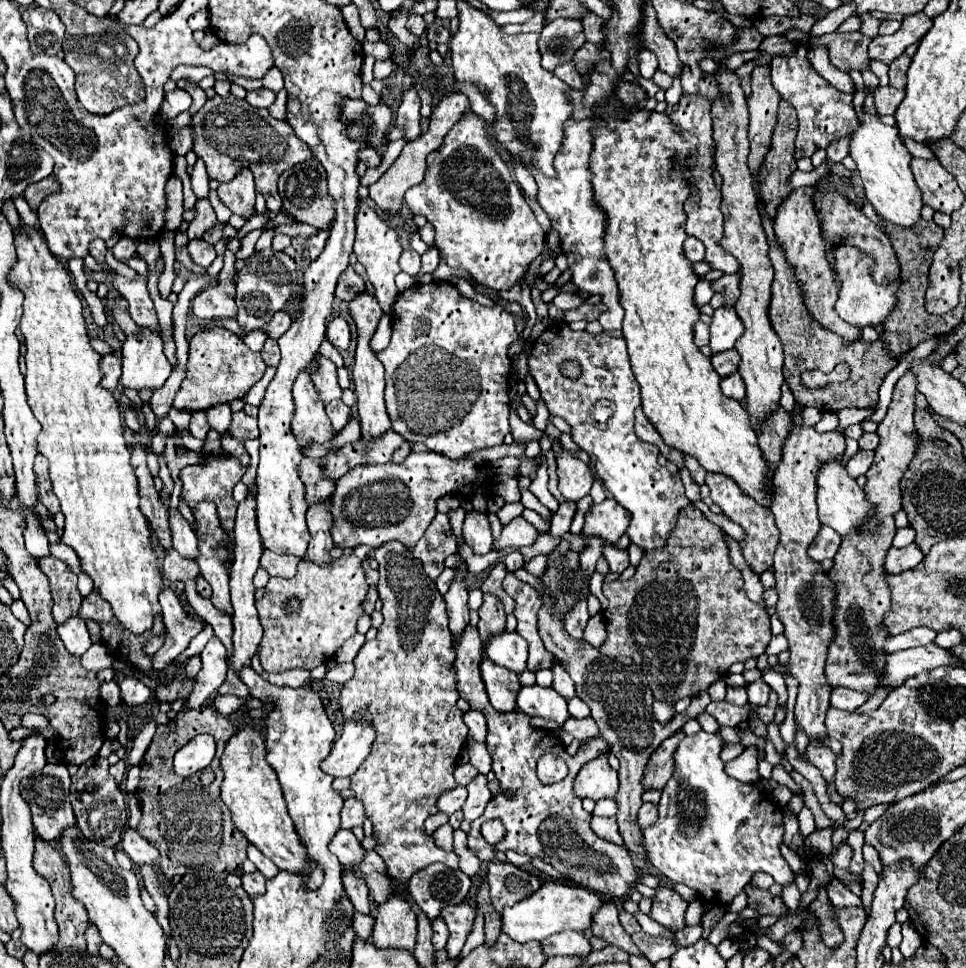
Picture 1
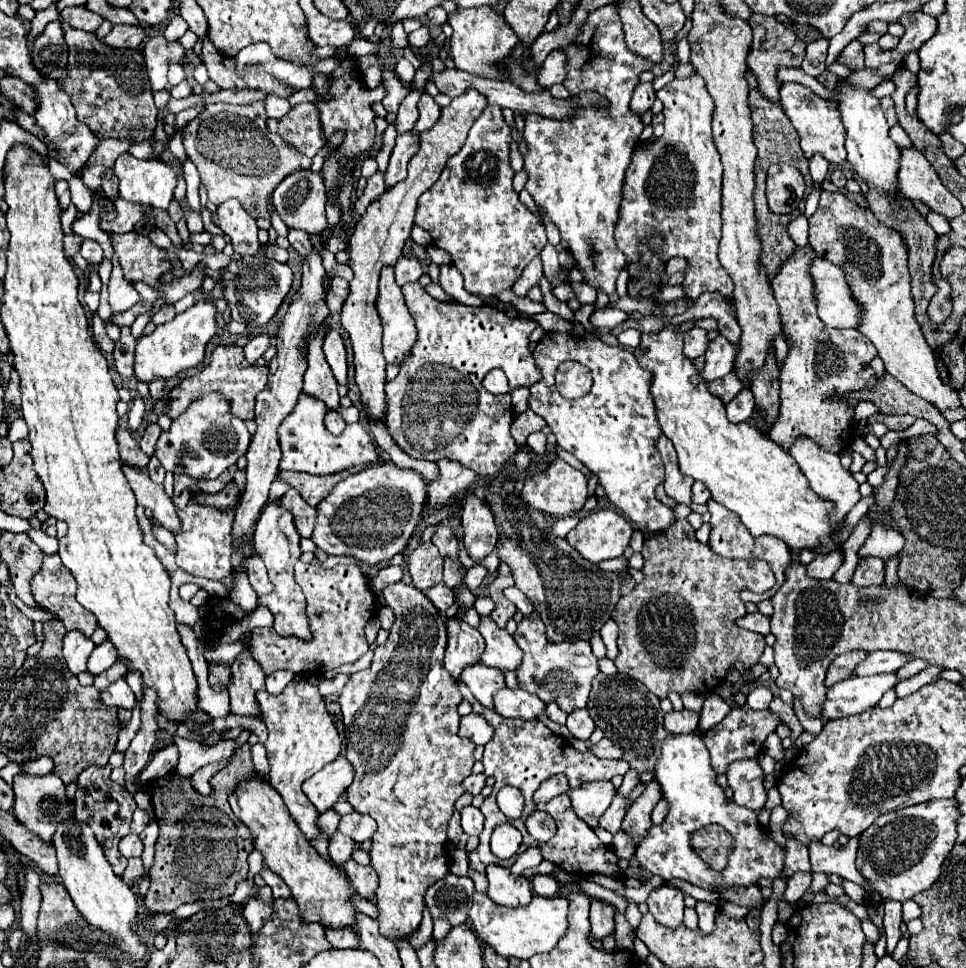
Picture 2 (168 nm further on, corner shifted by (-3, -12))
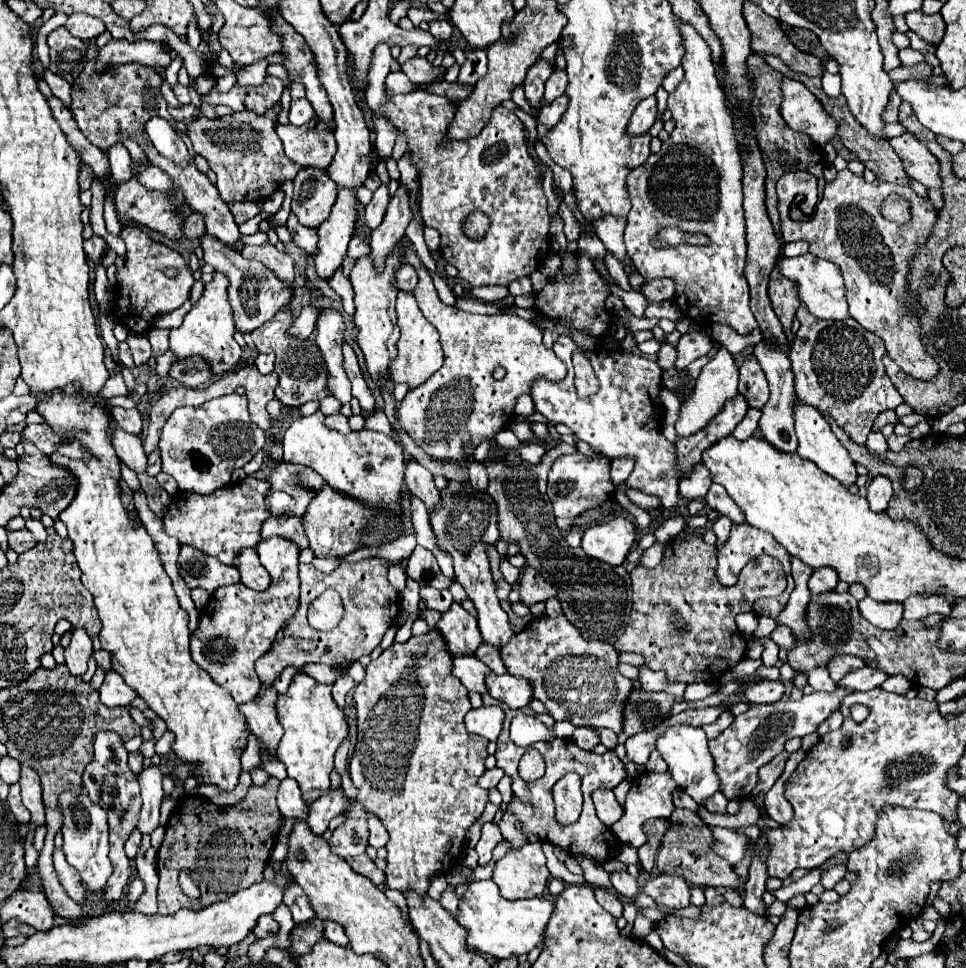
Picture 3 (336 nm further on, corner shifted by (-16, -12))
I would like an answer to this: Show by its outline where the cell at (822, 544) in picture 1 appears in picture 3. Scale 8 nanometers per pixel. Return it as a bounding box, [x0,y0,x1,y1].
[808,567,838,593]

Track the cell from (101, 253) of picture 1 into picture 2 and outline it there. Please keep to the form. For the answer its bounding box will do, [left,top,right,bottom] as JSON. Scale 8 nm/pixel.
[81,239,103,265]

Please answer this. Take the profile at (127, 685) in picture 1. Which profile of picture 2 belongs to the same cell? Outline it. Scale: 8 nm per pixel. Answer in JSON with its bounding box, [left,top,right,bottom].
[101,679,135,709]

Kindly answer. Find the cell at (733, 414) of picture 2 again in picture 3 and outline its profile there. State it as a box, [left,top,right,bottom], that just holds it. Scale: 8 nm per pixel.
[732,409,760,439]

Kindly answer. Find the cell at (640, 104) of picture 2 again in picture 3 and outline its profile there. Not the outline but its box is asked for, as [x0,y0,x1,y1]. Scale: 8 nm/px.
[628,95,658,133]

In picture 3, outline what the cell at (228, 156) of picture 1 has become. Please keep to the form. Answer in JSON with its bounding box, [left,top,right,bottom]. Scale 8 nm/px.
[170,103,300,203]

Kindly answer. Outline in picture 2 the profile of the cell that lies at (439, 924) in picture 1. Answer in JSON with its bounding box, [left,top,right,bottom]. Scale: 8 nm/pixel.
[433,919,451,941]

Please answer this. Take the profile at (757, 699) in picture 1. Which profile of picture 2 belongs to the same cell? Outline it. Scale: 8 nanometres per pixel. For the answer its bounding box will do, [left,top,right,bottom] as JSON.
[747,687,773,709]

